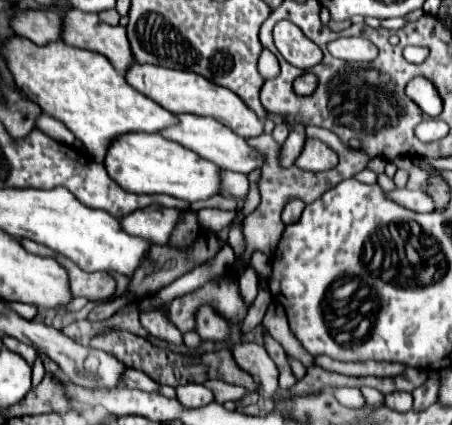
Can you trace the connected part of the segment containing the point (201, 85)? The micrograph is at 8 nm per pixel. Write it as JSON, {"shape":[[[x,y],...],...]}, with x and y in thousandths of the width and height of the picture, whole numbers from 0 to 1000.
{"shape":[[[292,146],[292,155],[279,169],[279,193],[305,216],[314,216],[319,226],[327,226],[332,235],[350,240],[358,254],[367,254],[381,268],[429,264],[442,273],[469,273],[473,282],[482,282],[487,292],[496,292],[500,301],[509,301],[535,325],[558,325],[558,320],[580,315],[580,301],[584,301],[580,287],[566,278],[566,268],[558,268],[558,259],[549,259],[549,249],[540,249],[531,226],[522,226],[513,212],[478,202],[473,193],[456,188],[442,174]]]}

